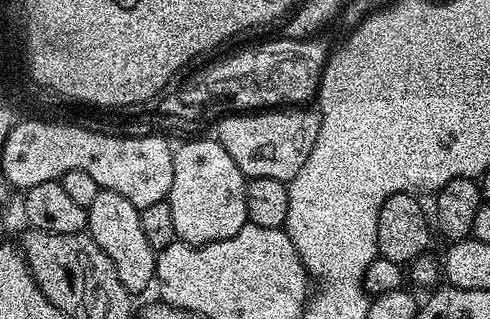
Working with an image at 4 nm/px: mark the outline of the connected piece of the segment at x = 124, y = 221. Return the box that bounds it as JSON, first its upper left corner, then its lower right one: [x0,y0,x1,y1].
[86,190,157,296]

